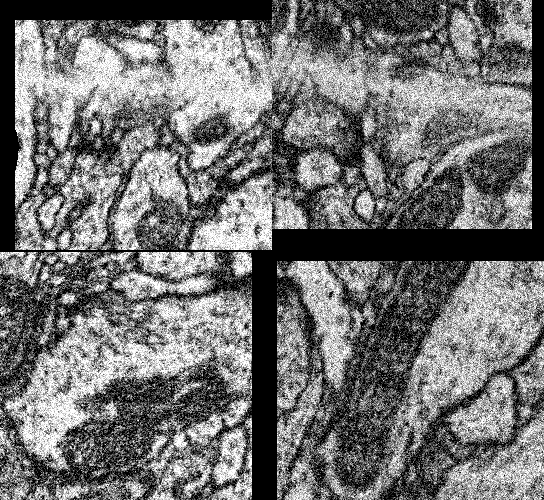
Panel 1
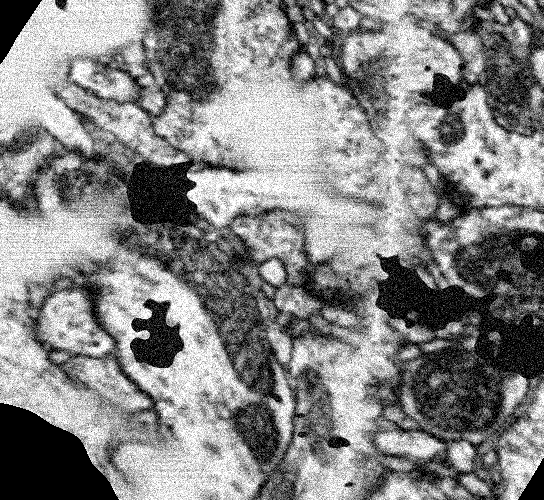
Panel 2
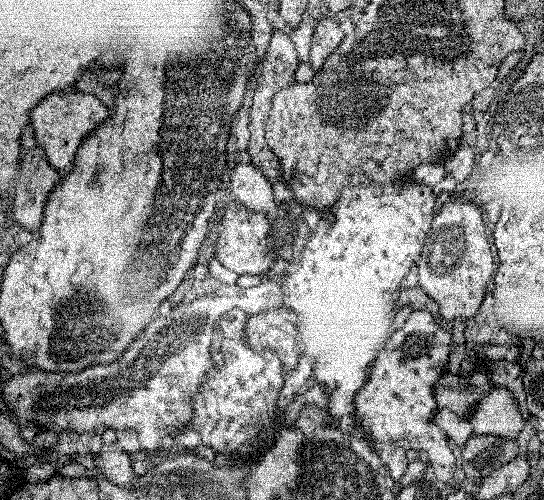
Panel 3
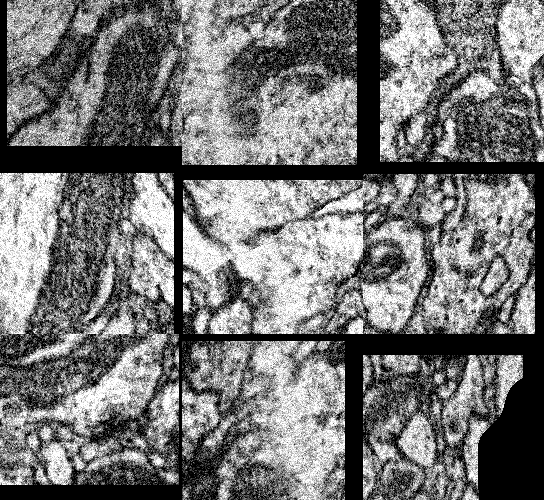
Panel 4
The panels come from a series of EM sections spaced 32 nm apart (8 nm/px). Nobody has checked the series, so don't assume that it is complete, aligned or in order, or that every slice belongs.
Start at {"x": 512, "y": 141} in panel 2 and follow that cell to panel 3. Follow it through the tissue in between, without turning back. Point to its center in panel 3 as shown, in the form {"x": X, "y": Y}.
{"x": 396, "y": 408}

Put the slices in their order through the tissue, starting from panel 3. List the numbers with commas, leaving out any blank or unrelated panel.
3, 4, 1, 2

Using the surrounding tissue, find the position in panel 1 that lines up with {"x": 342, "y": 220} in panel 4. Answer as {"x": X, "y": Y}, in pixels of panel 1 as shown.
{"x": 165, "y": 269}

